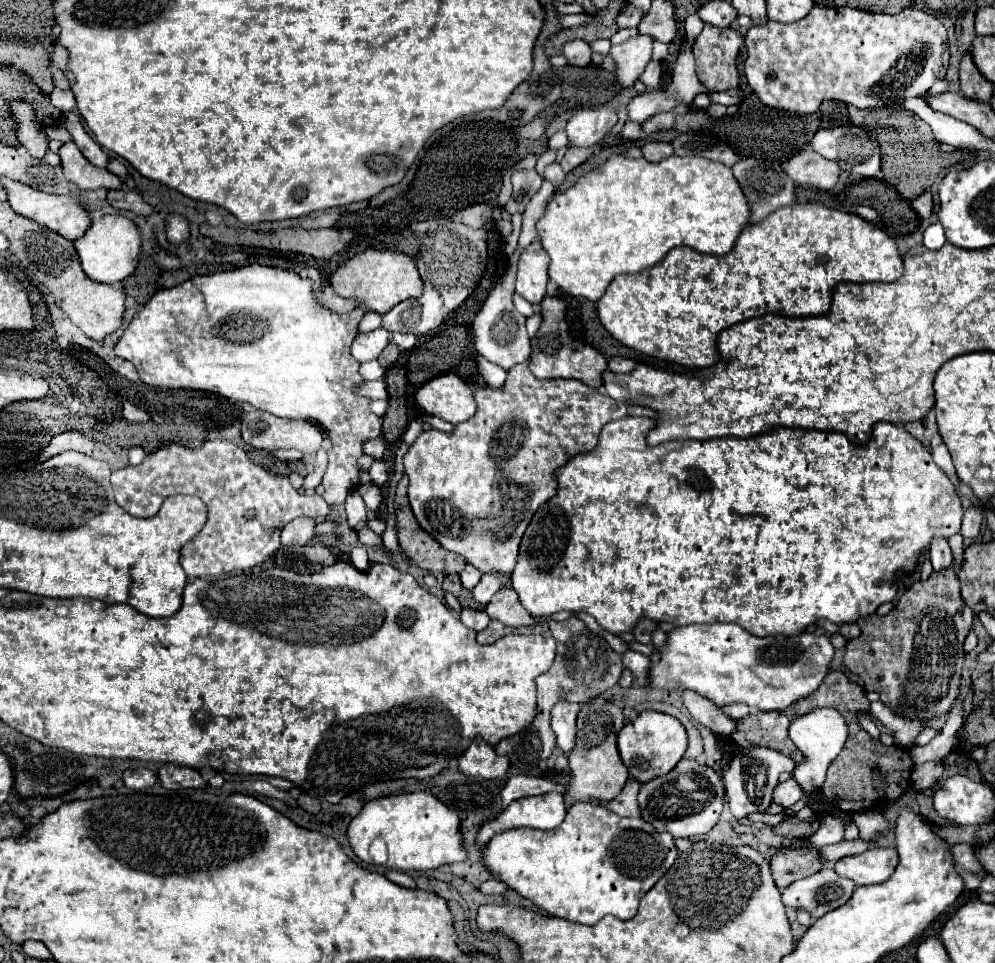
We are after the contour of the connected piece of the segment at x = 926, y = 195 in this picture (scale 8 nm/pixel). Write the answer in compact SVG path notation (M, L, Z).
M923 192L919 198L915 198L913 202L911 202L911 206L917 210L917 214L921 216L921 218L929 218L931 214L933 214L933 196L931 196L931 192Z

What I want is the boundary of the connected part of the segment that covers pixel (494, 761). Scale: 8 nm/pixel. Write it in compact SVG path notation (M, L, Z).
M473 740L467 752L459 758L459 772L479 778L501 778L509 768L509 760L499 756L485 740Z

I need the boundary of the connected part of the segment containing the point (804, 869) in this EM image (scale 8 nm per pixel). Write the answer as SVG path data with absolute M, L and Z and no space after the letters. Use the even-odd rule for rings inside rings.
M793 838L781 844L779 852L771 858L771 872L777 888L783 890L795 880L819 872L825 864L817 848L807 846L807 838Z

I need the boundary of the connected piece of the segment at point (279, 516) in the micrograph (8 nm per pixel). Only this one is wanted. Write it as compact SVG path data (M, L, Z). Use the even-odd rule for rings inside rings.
M209 440L201 448L187 448L181 444L169 444L159 448L155 454L149 454L141 464L137 466L125 466L121 470L115 470L111 474L111 484L115 492L117 504L127 510L135 518L151 518L159 512L165 498L173 494L193 494L199 496L207 504L207 524L203 530L189 540L181 548L181 566L189 578L205 578L205 576L217 576L223 572L231 572L237 568L251 568L261 564L265 558L273 556L279 548L279 534L287 522L291 522L297 516L327 516L331 514L331 506L327 510L327 502L321 496L305 496L289 484L287 476L275 476L273 472L267 472L265 468L251 462L247 452L239 446L235 446L229 440ZM245 512L255 512L253 520L245 518Z

